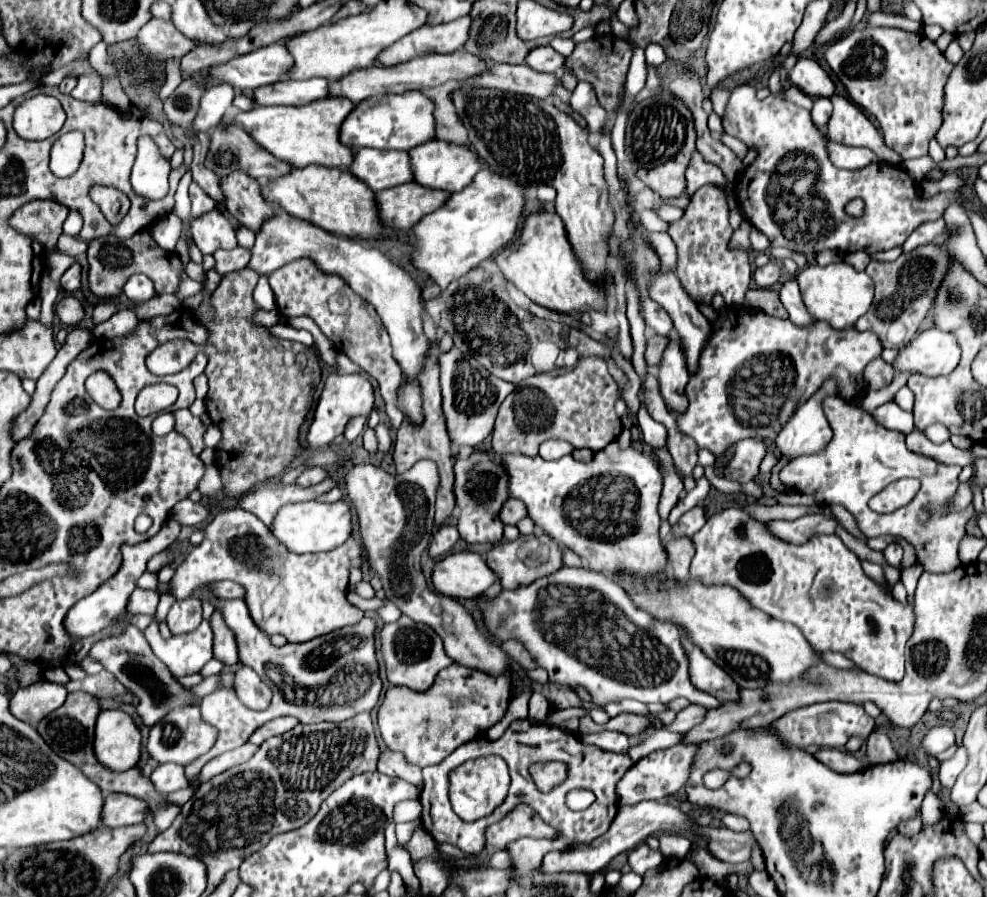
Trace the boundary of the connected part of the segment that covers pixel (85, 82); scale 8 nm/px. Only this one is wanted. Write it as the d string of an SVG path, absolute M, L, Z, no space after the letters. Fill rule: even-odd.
M90 71L78 79L78 85L72 91L72 97L78 101L98 103L102 101L102 79L96 71Z

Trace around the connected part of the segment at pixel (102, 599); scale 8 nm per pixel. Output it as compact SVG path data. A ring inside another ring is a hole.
M168 519L168 523L160 529L158 535L154 535L154 539L148 539L140 545L134 547L124 547L124 563L120 567L120 573L116 573L108 583L104 583L96 593L92 593L80 600L76 605L68 611L66 615L66 623L68 623L68 631L72 631L72 635L80 635L80 637L90 637L94 633L100 633L102 629L110 627L126 609L128 597L130 593L136 589L136 581L140 579L140 575L146 571L146 563L152 555L168 549L180 535L180 523L176 519Z

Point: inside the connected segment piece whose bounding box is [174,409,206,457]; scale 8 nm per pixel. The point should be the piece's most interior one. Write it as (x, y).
(191, 427)

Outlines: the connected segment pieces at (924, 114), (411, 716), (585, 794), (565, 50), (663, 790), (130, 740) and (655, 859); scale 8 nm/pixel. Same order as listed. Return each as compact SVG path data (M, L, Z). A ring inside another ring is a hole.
M866 27L864 31L862 29L850 31L840 41L830 45L824 55L832 71L846 85L850 99L878 119L886 145L894 149L902 161L922 157L928 153L928 143L936 135L942 123L940 107L942 107L942 97L944 97L944 83L948 75L952 73L952 69L956 67L954 63L946 59L944 51L936 47L936 41L930 41L928 37L908 33L902 29Z
M452 665L440 671L428 693L390 687L378 711L378 725L390 751L400 751L418 767L442 763L458 745L480 737L506 713L510 699L510 671L492 677L480 669Z
M574 789L574 791L570 791L568 793L568 797L566 797L566 803L570 805L570 809L576 809L576 811L582 811L582 809L586 809L590 803L592 803L592 797L594 793L592 791L588 791L588 789Z
M552 39L550 45L552 45L558 53L562 53L564 57L568 57L568 55L574 51L574 47L576 47L576 43L574 43L572 39Z
M680 743L674 747L662 749L662 751L652 751L650 755L636 761L626 771L626 775L616 783L616 795L618 795L620 805L636 805L640 801L660 801L664 797L678 793L686 785L686 781L692 773L696 753L698 753L696 743L688 743L688 745Z
M120 709L102 711L96 721L94 751L100 763L112 771L126 771L134 767L142 753L140 727Z
M640 843L638 847L634 847L628 855L628 863L630 863L632 871L638 875L644 875L648 869L658 867L662 861L664 861L664 857L660 853L654 853L652 849L648 849L646 843Z

